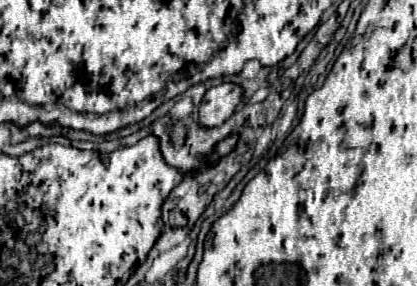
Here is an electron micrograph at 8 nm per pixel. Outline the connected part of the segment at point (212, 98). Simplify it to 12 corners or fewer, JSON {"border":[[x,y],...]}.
{"border":[[219,84],[205,92],[199,120],[221,126],[239,106],[243,88]]}

